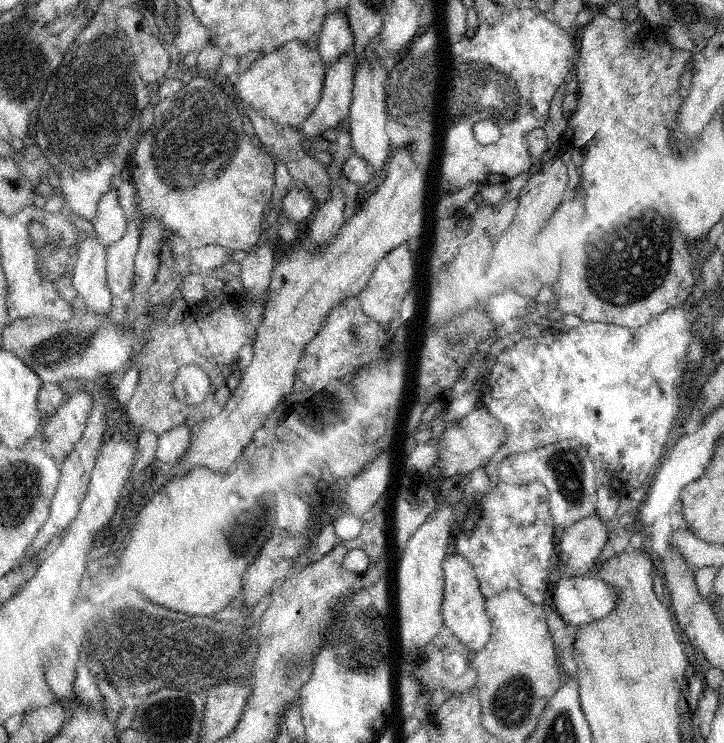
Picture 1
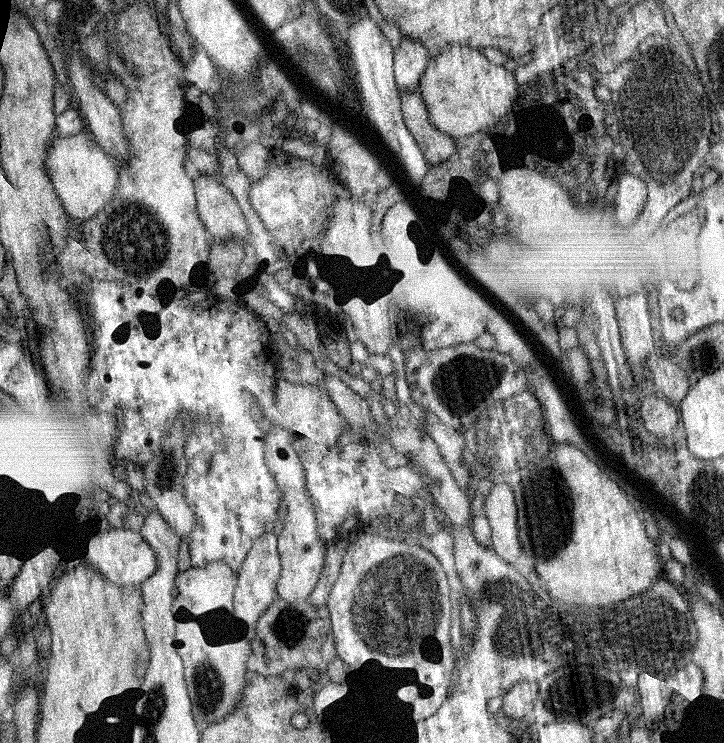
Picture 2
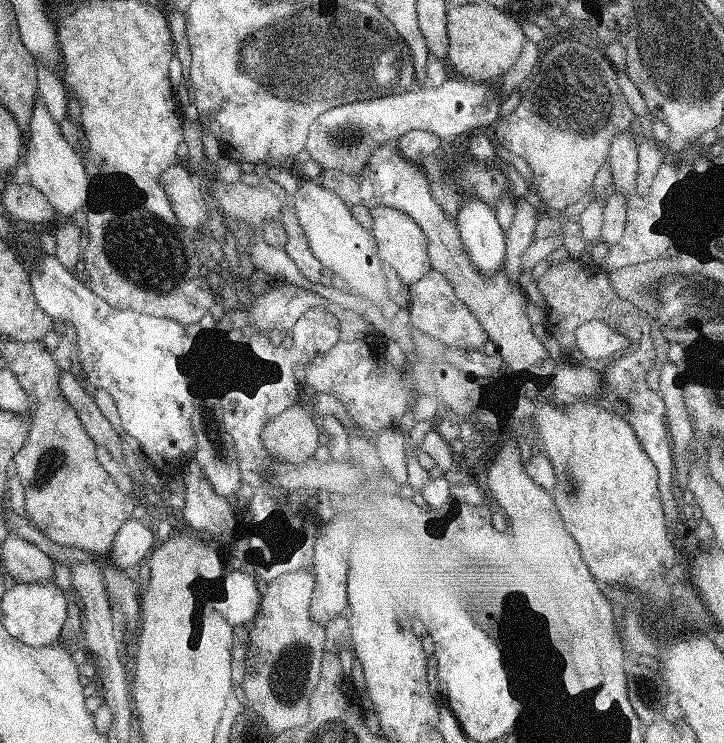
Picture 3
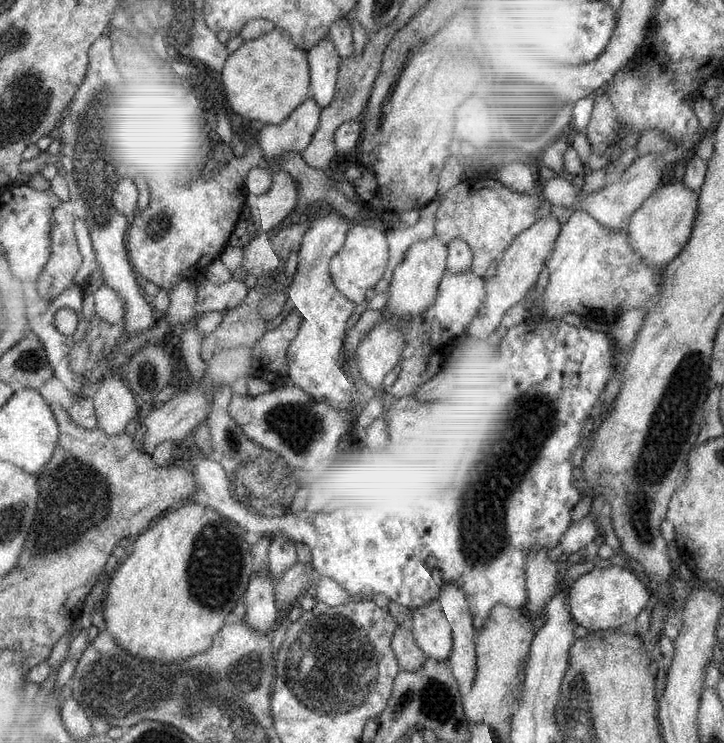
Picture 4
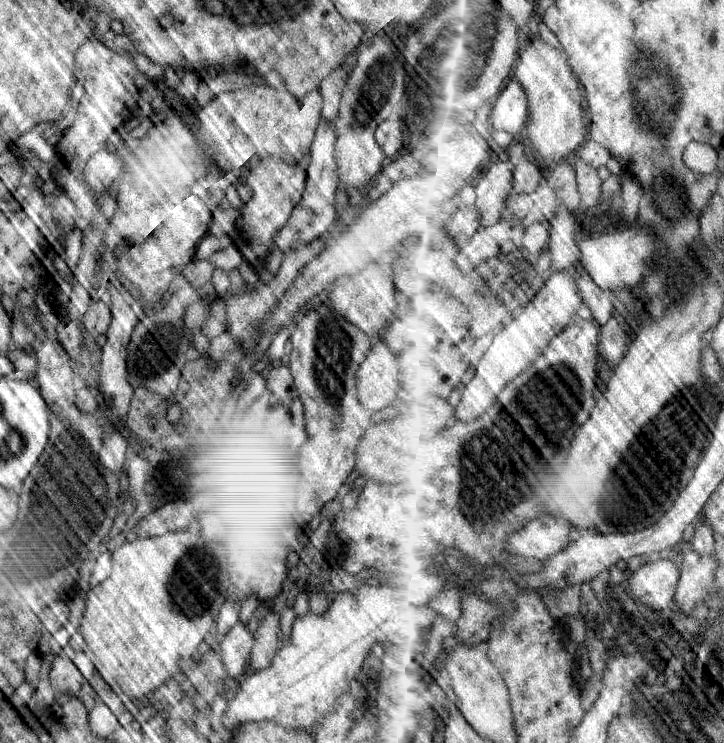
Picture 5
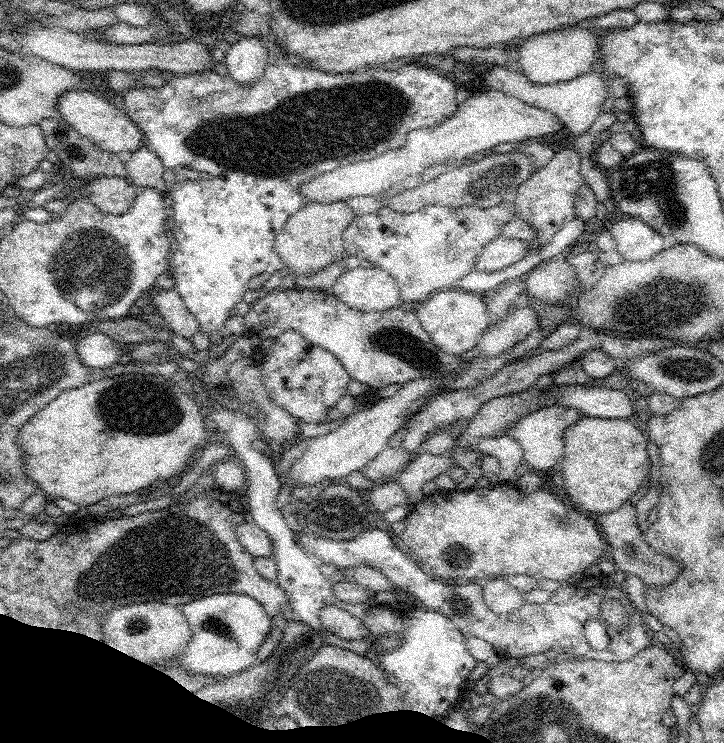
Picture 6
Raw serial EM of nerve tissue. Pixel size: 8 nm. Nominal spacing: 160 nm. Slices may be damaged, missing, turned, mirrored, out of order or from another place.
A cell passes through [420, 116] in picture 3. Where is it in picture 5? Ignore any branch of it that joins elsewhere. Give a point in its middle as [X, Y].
[510, 111]

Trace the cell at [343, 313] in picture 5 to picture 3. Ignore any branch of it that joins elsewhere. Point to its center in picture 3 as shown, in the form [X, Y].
[401, 243]

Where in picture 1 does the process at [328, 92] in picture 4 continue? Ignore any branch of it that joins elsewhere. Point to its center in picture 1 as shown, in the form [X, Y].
[337, 40]

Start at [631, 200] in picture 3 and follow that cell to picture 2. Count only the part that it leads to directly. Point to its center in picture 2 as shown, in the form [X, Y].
[630, 192]

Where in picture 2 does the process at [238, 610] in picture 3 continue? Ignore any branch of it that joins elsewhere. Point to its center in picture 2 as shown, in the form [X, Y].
[121, 556]

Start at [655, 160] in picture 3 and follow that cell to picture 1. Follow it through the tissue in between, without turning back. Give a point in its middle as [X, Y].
[122, 254]

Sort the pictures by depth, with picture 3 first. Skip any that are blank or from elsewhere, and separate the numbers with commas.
3, 1, 2, 4, 6, 5

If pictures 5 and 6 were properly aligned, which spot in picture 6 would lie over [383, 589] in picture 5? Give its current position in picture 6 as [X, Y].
[165, 232]

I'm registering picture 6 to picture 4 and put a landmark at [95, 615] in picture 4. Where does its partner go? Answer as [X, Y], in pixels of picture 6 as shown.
[78, 506]

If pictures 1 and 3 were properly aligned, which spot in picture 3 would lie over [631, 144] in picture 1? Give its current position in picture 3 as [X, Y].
[137, 135]

